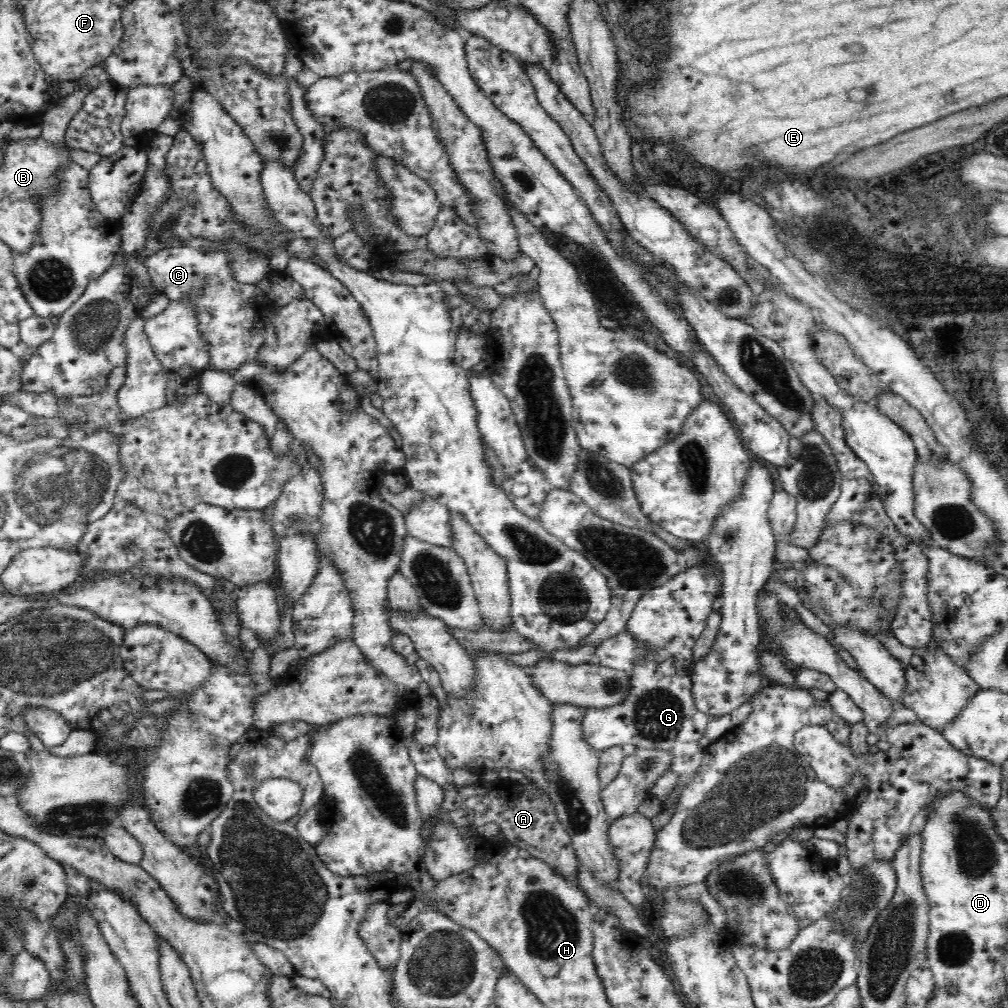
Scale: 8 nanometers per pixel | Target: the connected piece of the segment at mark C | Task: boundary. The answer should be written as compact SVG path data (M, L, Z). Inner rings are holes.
M182 245L180 247L166 248L153 252L144 262L148 269L148 275L152 285L156 287L158 294L166 295L171 301L182 300L188 297L194 301L194 307L198 311L198 327L207 342L210 342L210 362L208 368L230 373L246 361L256 359L259 349L265 342L266 326L273 316L274 303L264 291L254 284L242 284L234 279L234 273L230 269L229 256L226 248L206 251Z

